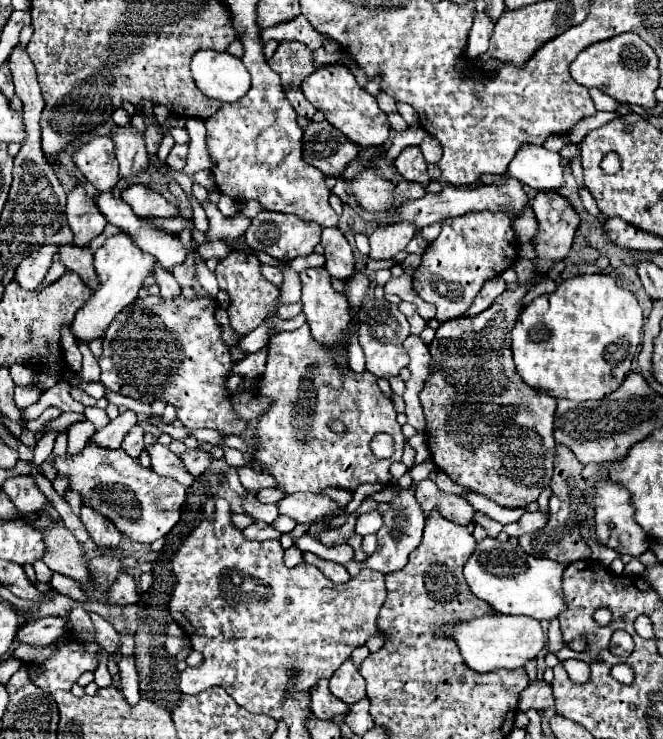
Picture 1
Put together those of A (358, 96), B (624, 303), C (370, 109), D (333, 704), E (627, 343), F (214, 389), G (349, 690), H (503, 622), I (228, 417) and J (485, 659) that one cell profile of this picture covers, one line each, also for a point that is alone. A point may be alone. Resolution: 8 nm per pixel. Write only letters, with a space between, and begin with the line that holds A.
A C
B E
D
F I
G
H J

